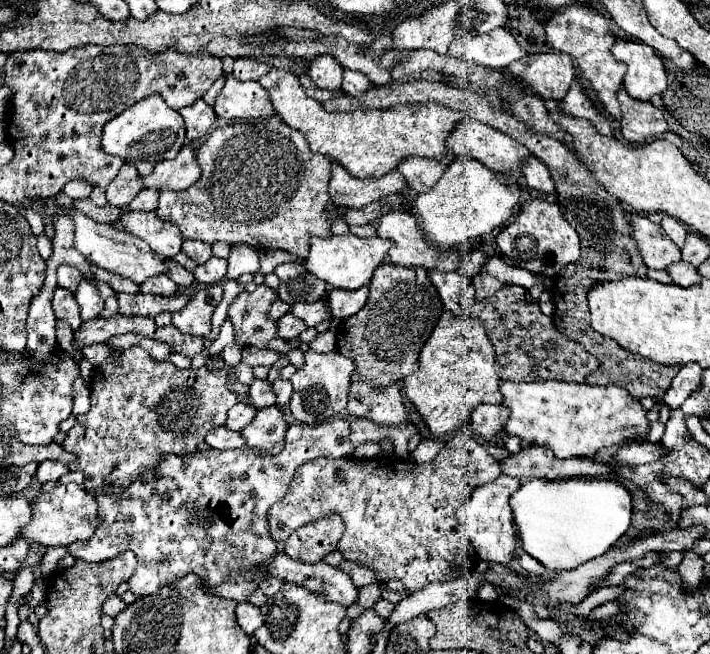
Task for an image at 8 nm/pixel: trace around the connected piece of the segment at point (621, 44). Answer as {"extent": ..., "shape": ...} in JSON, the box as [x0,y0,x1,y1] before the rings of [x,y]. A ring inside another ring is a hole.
{"extent":[613,41,667,101],"shape":[[[617,41],[613,55],[617,61],[627,65],[623,87],[633,99],[649,101],[667,89],[663,61],[649,45],[637,41]]]}

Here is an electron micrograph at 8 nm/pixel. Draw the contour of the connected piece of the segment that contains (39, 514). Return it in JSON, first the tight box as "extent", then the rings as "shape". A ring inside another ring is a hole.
{"extent":[21,483,97,545],"shape":[[[69,483],[69,485],[57,485],[49,493],[41,493],[29,501],[31,507],[31,521],[21,529],[21,537],[31,545],[69,545],[73,541],[89,539],[93,535],[93,529],[97,525],[97,507],[93,503],[93,495],[85,491],[81,485]]]}

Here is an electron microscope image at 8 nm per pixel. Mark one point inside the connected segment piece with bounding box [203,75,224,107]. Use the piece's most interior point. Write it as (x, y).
(210, 96)

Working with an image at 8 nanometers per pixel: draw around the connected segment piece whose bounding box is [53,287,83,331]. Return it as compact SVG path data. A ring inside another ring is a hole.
M57 287L55 295L53 295L53 311L55 311L55 317L65 319L73 327L73 331L77 331L83 323L81 315L79 315L77 301L73 299L73 293L65 291L61 287Z

